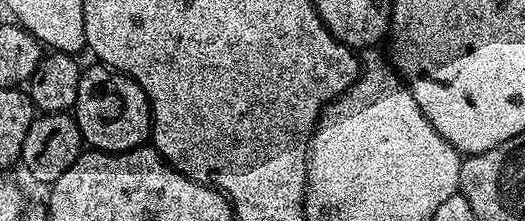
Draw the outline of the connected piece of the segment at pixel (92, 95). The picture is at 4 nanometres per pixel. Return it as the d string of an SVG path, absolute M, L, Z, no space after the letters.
M101 64L93 65L87 65L82 71L72 111L82 133L83 143L90 150L102 150L105 154L122 154L126 150L135 150L137 146L147 145L152 138L150 101L140 84L118 70L111 70Z

